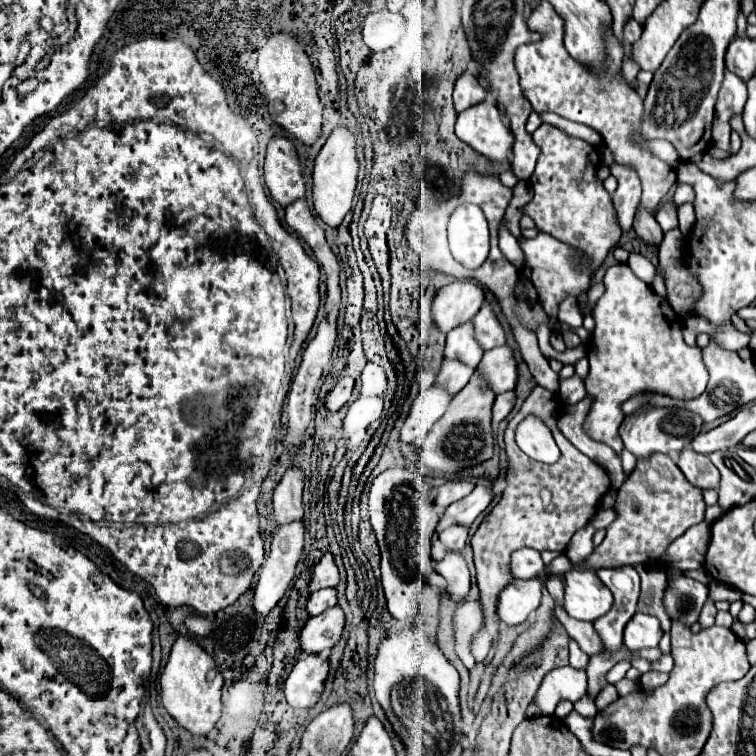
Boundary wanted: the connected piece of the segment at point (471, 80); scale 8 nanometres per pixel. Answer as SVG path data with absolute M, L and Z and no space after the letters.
M463 73L457 83L455 83L455 91L453 91L453 101L455 101L455 111L461 113L473 105L483 103L487 97L487 89L479 83L477 77Z

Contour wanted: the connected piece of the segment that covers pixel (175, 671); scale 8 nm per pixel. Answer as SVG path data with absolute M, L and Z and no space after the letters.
M177 635L169 661L161 673L161 701L167 713L193 735L207 735L221 717L221 687L223 677L215 677L217 671L211 655L187 635Z

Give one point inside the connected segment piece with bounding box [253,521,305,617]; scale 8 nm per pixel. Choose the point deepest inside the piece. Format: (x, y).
(287, 544)

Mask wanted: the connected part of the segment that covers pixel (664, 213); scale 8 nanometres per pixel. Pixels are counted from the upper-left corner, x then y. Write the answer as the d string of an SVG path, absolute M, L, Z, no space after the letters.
M665 201L665 203L657 209L655 219L657 219L657 223L659 223L659 227L661 227L663 233L675 229L675 227L677 227L677 203L675 203L675 201Z

